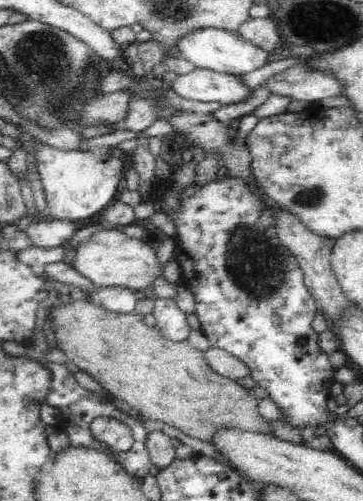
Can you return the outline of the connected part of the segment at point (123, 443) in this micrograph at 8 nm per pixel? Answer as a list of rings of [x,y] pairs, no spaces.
[[[97,417],[90,427],[95,440],[105,442],[119,452],[127,452],[132,447],[134,438],[131,428],[113,417]]]

